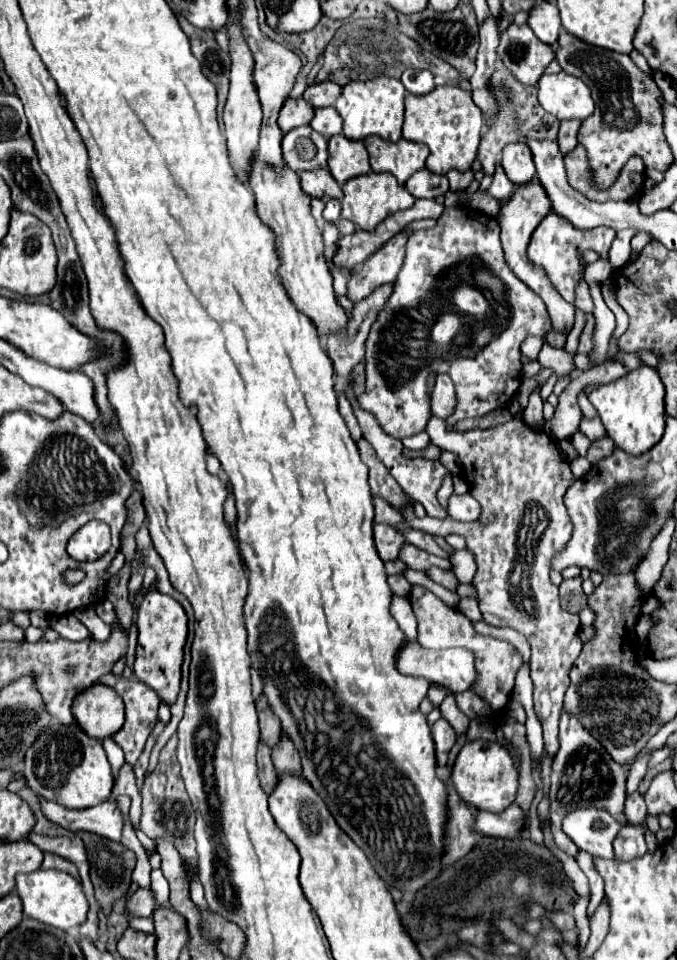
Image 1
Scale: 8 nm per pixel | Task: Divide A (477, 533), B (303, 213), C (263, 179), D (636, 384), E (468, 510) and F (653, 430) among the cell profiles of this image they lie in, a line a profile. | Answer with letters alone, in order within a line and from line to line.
A
B C
D F
E

